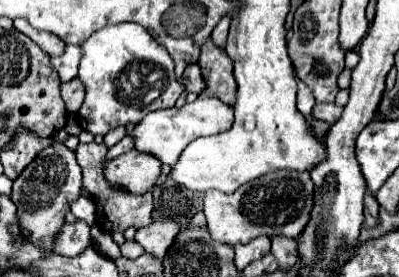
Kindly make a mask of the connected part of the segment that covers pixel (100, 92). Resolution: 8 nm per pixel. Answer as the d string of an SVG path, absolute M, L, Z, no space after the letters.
M139 24L105 26L103 30L95 32L91 38L87 38L87 42L81 44L81 50L83 50L83 58L79 62L77 78L83 82L83 86L87 90L87 96L85 96L85 102L83 102L81 110L77 112L77 122L81 124L83 130L87 130L95 136L97 134L105 136L109 130L113 130L117 126L127 126L129 122L139 124L141 118L145 118L149 112L175 106L177 98L183 92L179 82L175 80L173 58Z

